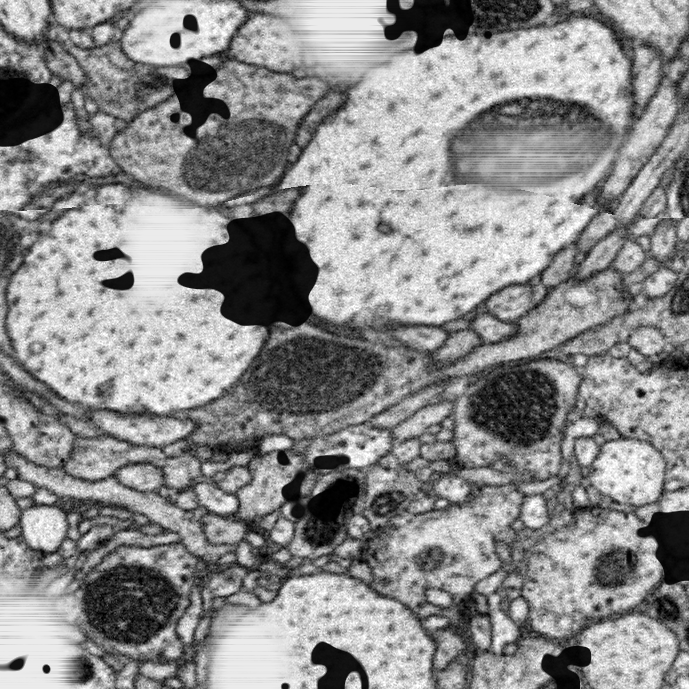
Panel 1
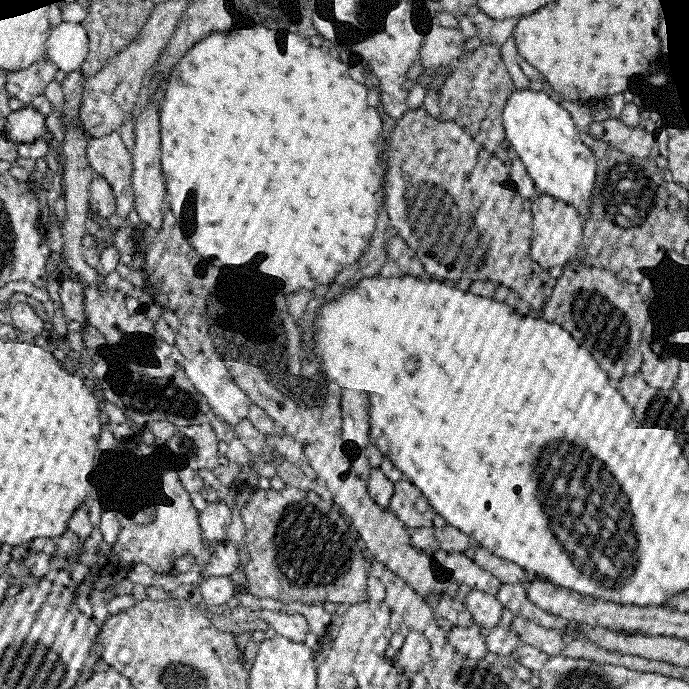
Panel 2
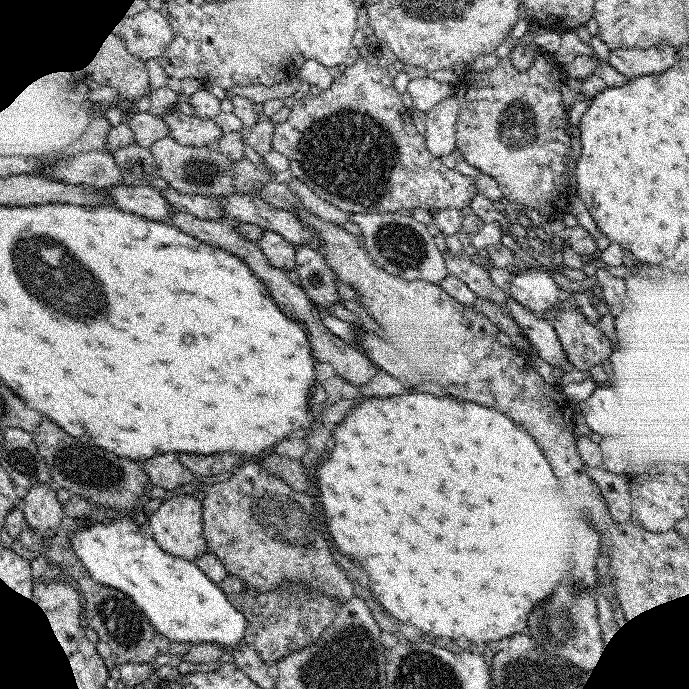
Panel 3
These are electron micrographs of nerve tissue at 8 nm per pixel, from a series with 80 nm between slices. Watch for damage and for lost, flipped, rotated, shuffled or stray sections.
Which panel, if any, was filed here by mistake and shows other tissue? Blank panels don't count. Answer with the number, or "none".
none

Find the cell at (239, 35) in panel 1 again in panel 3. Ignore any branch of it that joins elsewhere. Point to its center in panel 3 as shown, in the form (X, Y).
(177, 522)

